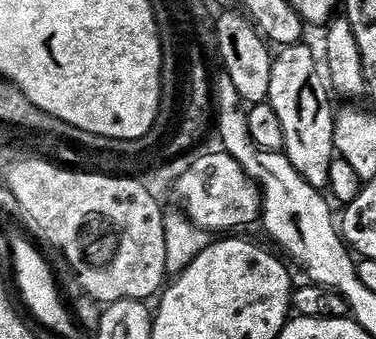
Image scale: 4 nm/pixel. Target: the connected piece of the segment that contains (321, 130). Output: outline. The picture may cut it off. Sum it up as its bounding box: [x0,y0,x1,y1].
[265,41,336,189]

